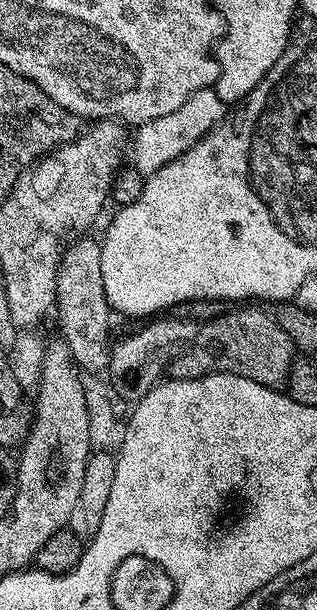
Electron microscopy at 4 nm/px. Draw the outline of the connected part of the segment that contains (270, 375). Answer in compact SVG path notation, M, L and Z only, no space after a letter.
M247 307L232 308L235 309L232 313L220 312L212 321L200 324L195 340L178 359L171 362L170 376L188 381L194 377L207 377L211 373L232 373L253 379L253 383L261 383L270 389L286 386L291 362L297 356L295 342L270 312L243 308Z

